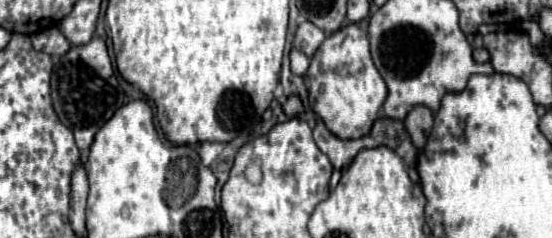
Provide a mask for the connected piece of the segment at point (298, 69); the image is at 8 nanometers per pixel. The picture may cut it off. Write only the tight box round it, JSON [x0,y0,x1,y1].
[290,48,310,76]

